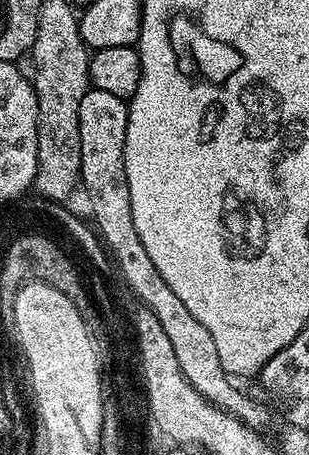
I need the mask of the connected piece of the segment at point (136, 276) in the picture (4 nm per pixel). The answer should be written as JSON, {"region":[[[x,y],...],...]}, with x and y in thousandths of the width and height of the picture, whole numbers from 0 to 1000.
{"region":[[[301,191],[275,207],[269,222],[256,222],[256,336],[262,338],[262,391],[259,409],[275,411],[275,429],[288,435],[288,455],[301,462],[298,497],[324,530],[346,545],[372,587],[392,593],[392,604],[405,611],[405,622],[460,657],[466,681],[502,688],[515,697],[515,714],[540,732],[557,763],[566,767],[566,787],[579,793],[579,811],[592,811],[592,829],[605,829],[612,844],[641,859],[657,875],[683,881],[709,899],[748,908],[773,925],[796,930],[806,938],[854,943],[871,930],[871,903],[832,877],[803,877],[757,835],[735,829],[722,802],[709,793],[709,774],[696,763],[696,747],[673,732],[667,716],[618,692],[618,679],[566,653],[566,635],[528,618],[515,591],[502,591],[502,574],[476,560],[476,547],[463,547],[463,532],[450,530],[450,514],[437,503],[437,477],[424,468],[424,415],[417,413],[417,391],[405,369],[405,312],[411,310],[411,266],[417,264],[417,229],[408,220],[369,213],[362,204],[333,204],[333,196]]]}

